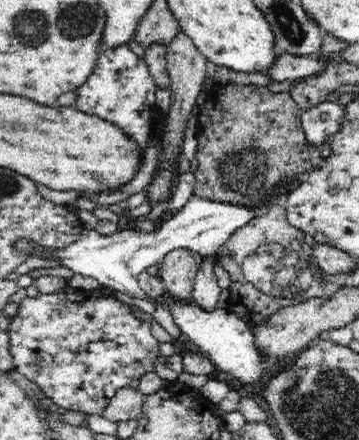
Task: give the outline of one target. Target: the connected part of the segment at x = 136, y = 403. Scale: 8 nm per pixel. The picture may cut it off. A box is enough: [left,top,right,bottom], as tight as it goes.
[100,386,146,423]

